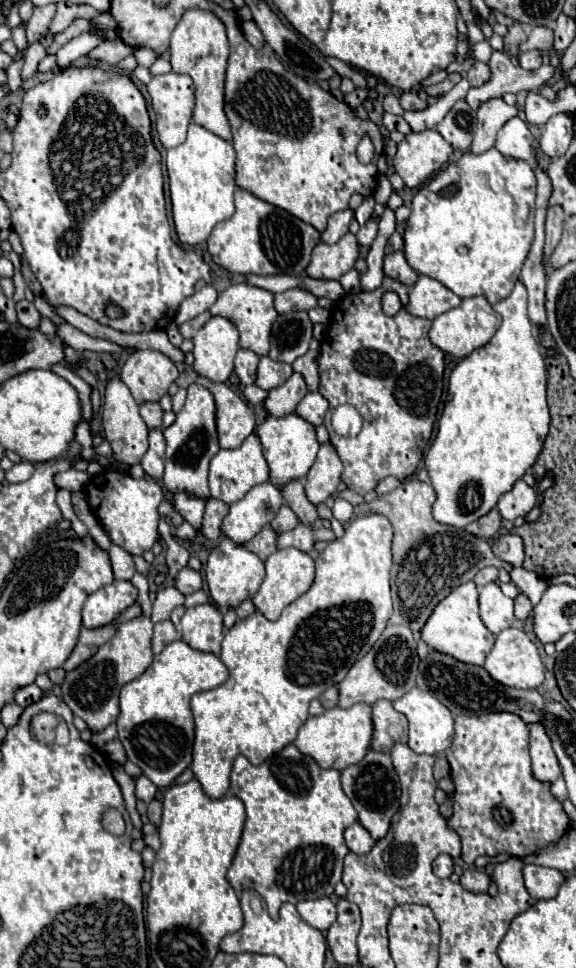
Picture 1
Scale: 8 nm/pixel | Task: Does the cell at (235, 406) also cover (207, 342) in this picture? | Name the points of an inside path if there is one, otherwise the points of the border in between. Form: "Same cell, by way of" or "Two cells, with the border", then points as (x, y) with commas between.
Two cells, with the border (199, 375), (205, 376), (207, 379), (213, 380), (214, 382), (228, 382)

